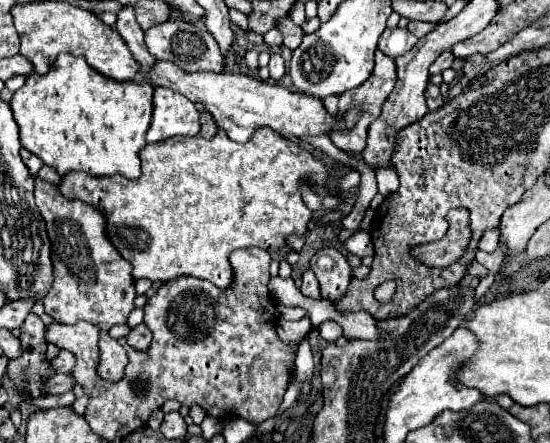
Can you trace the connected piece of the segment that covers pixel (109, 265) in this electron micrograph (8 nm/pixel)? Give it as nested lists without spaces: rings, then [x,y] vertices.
[[[35,177],[35,203],[39,213],[47,223],[47,233],[51,239],[51,257],[53,257],[53,287],[45,297],[45,313],[55,321],[77,323],[89,321],[99,327],[99,365],[97,375],[105,381],[119,381],[127,367],[127,353],[109,337],[113,325],[127,323],[129,313],[133,311],[135,299],[135,281],[131,277],[131,265],[115,253],[115,247],[107,241],[103,233],[103,215],[83,203],[67,201],[57,187]]]

